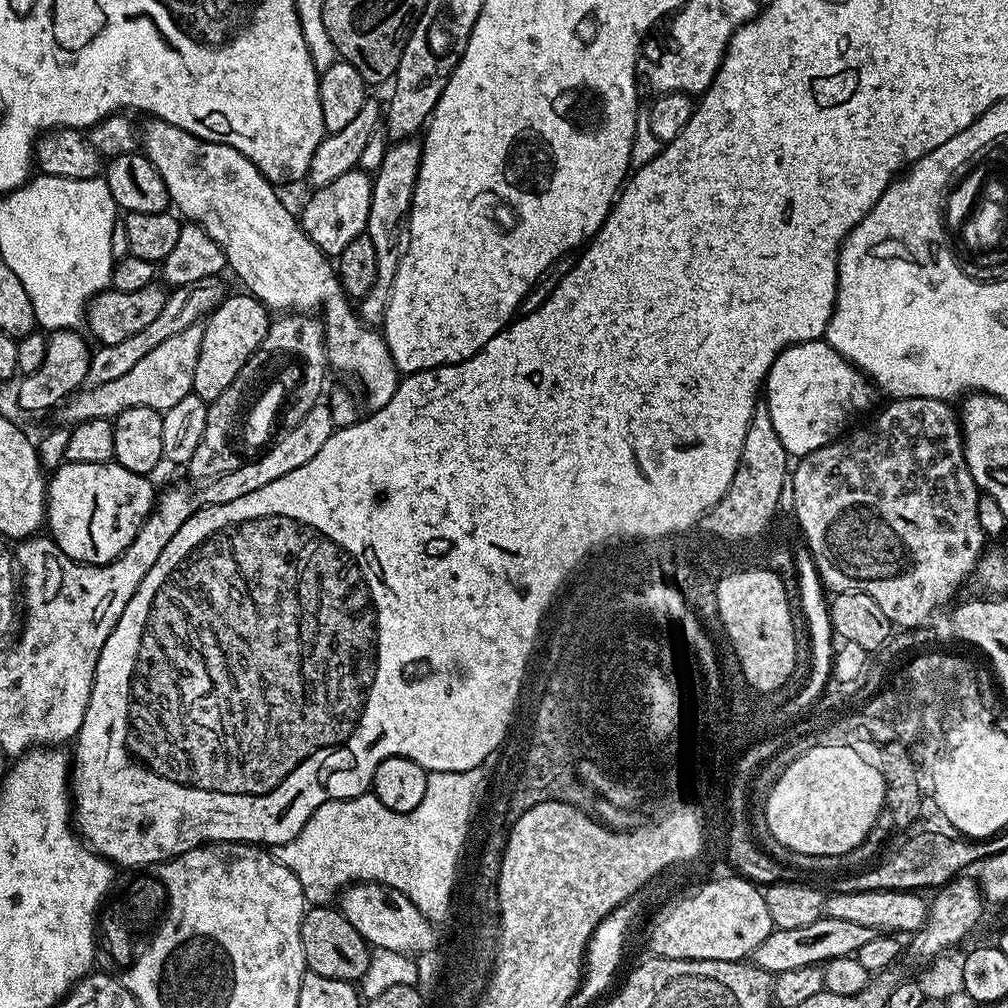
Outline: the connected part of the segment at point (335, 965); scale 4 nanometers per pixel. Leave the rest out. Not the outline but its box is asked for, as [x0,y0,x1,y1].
[300,906,371,982]

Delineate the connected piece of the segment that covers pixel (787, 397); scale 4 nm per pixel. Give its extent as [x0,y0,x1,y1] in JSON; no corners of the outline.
[766,338,878,458]

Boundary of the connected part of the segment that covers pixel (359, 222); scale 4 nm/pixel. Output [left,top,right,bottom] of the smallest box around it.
[298,167,372,258]

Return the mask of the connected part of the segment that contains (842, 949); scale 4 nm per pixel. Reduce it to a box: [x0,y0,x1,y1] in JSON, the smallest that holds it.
[750,916,877,974]

